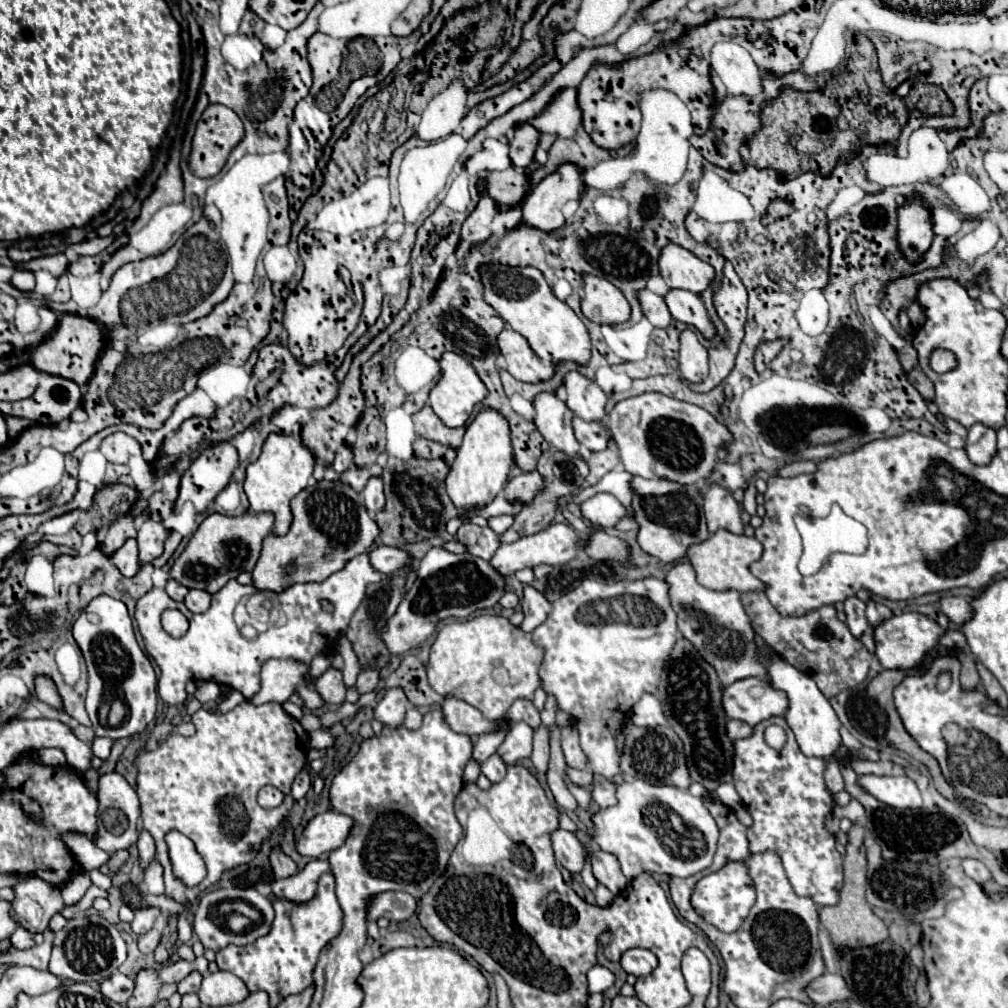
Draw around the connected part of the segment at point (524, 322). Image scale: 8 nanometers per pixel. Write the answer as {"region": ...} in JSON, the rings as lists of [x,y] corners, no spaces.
{"region":[[[486,263],[480,265],[480,283],[484,291],[484,301],[516,331],[520,333],[530,349],[552,363],[560,361],[576,361],[580,365],[590,359],[590,337],[584,323],[576,317],[576,313],[560,301],[550,285],[546,283],[542,271],[536,267],[510,267],[502,263]]]}

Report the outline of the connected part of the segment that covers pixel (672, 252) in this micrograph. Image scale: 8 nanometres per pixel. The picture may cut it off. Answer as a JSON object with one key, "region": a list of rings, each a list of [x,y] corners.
{"region":[[[666,245],[658,259],[660,275],[670,289],[688,289],[692,293],[702,293],[714,279],[714,269],[700,261],[694,253],[680,245]]]}

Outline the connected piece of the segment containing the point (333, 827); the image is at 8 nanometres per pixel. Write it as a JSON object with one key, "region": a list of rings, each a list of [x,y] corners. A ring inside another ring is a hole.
{"region":[[[332,809],[320,813],[308,821],[296,841],[296,851],[306,857],[324,857],[332,849],[340,847],[352,829],[352,819],[338,815]]]}

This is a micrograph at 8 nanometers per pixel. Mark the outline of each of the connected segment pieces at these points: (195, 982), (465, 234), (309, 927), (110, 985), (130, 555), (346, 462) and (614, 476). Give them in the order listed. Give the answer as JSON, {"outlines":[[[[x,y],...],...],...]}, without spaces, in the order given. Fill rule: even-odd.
{"outlines":[[[[192,971],[188,977],[184,977],[180,983],[178,983],[178,993],[180,995],[186,995],[186,993],[196,993],[200,989],[200,981],[202,981],[202,975],[198,971]]],[[[484,179],[478,181],[478,193],[480,193],[480,201],[478,201],[476,209],[462,223],[462,239],[470,241],[472,245],[478,245],[490,237],[492,219],[498,215],[496,201],[490,195],[486,195],[486,181]]],[[[330,873],[320,877],[318,891],[308,903],[292,903],[280,897],[272,897],[272,905],[276,917],[272,921],[270,933],[244,947],[230,943],[228,947],[216,951],[216,963],[220,971],[238,975],[250,993],[266,991],[270,997],[270,1007],[276,1007],[288,995],[298,995],[312,985],[312,971],[318,963],[322,947],[336,937],[336,931],[340,931],[342,911]]],[[[114,971],[114,973],[102,983],[100,989],[102,989],[102,993],[104,993],[108,999],[112,999],[112,1001],[116,1001],[116,1003],[120,1003],[120,1005],[126,1005],[126,1001],[130,999],[130,995],[132,995],[132,991],[134,991],[134,981],[132,981],[130,977],[126,977],[126,975]]],[[[128,539],[128,541],[112,555],[112,561],[116,563],[116,567],[120,569],[122,575],[126,575],[126,577],[136,575],[136,571],[140,569],[136,539]]],[[[342,445],[338,451],[336,451],[336,457],[334,457],[334,463],[332,467],[336,473],[343,473],[350,467],[352,463],[352,449],[348,445]]],[[[614,469],[614,471],[610,471],[608,475],[604,475],[600,483],[584,488],[579,494],[573,497],[558,497],[556,503],[558,503],[558,505],[568,505],[571,502],[575,502],[579,505],[596,493],[606,492],[616,495],[616,499],[620,499],[620,503],[622,503],[624,507],[628,507],[628,513],[632,513],[632,507],[630,507],[630,499],[632,499],[630,479],[632,479],[632,475],[626,473],[624,469]]]]}

